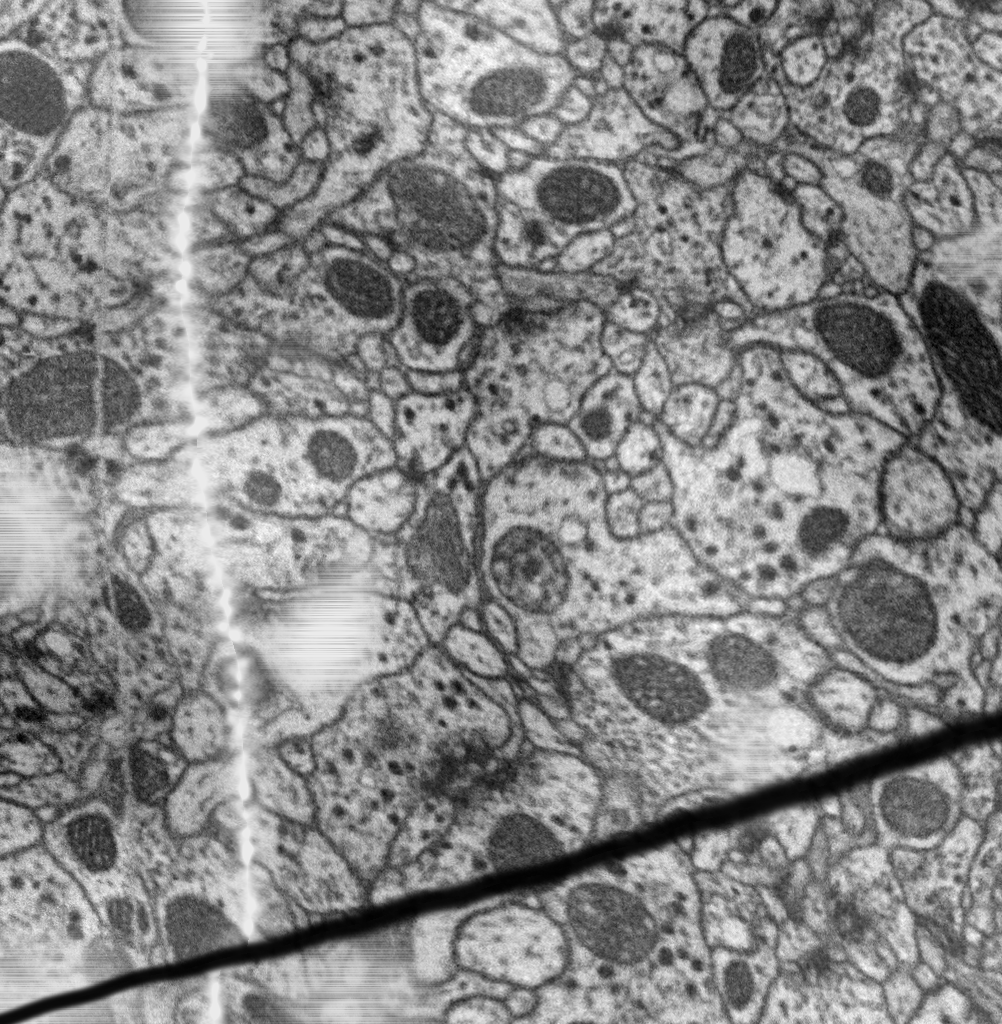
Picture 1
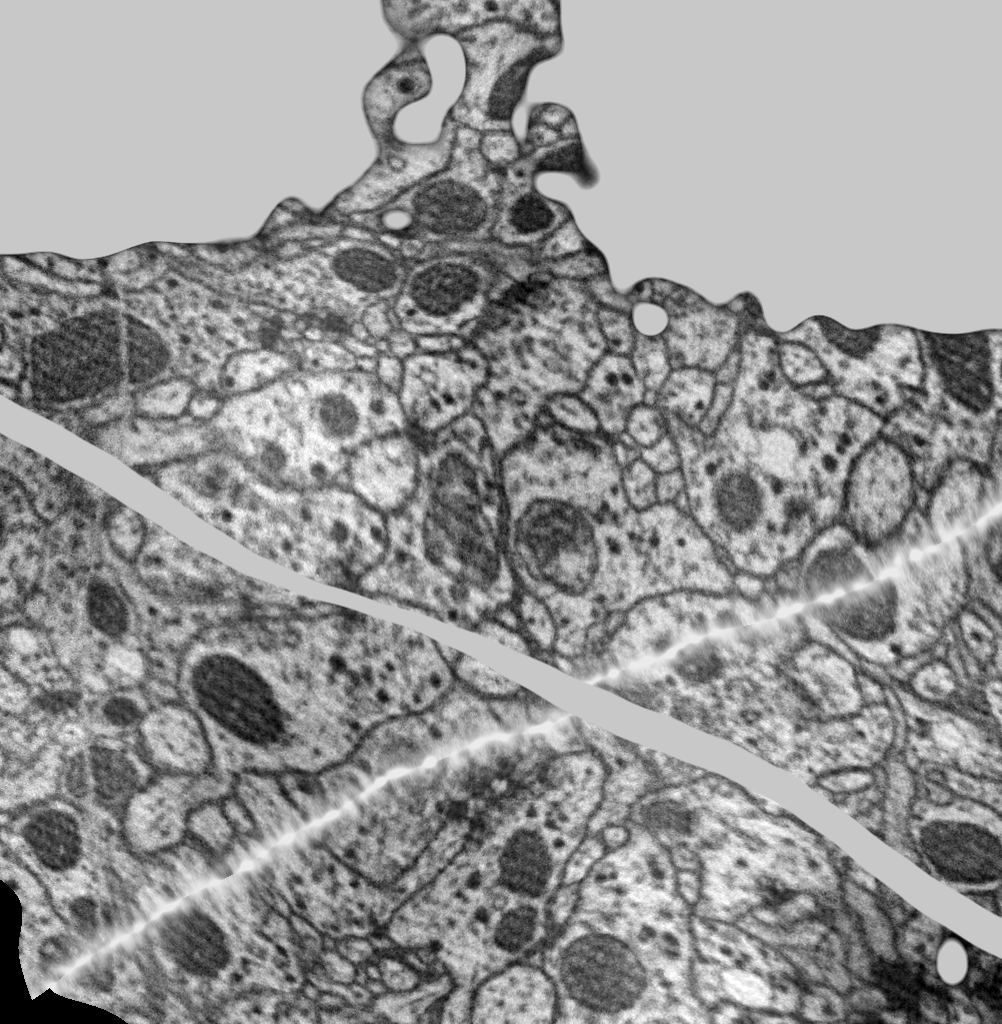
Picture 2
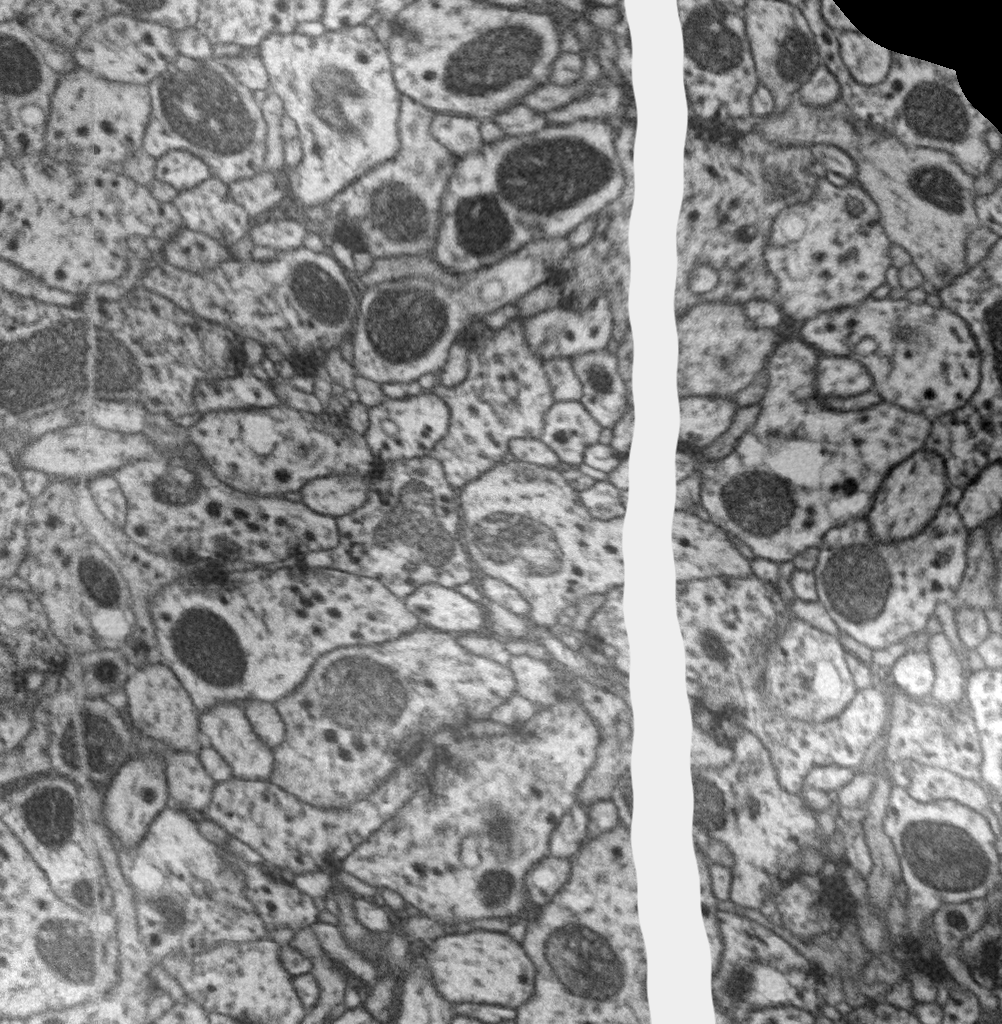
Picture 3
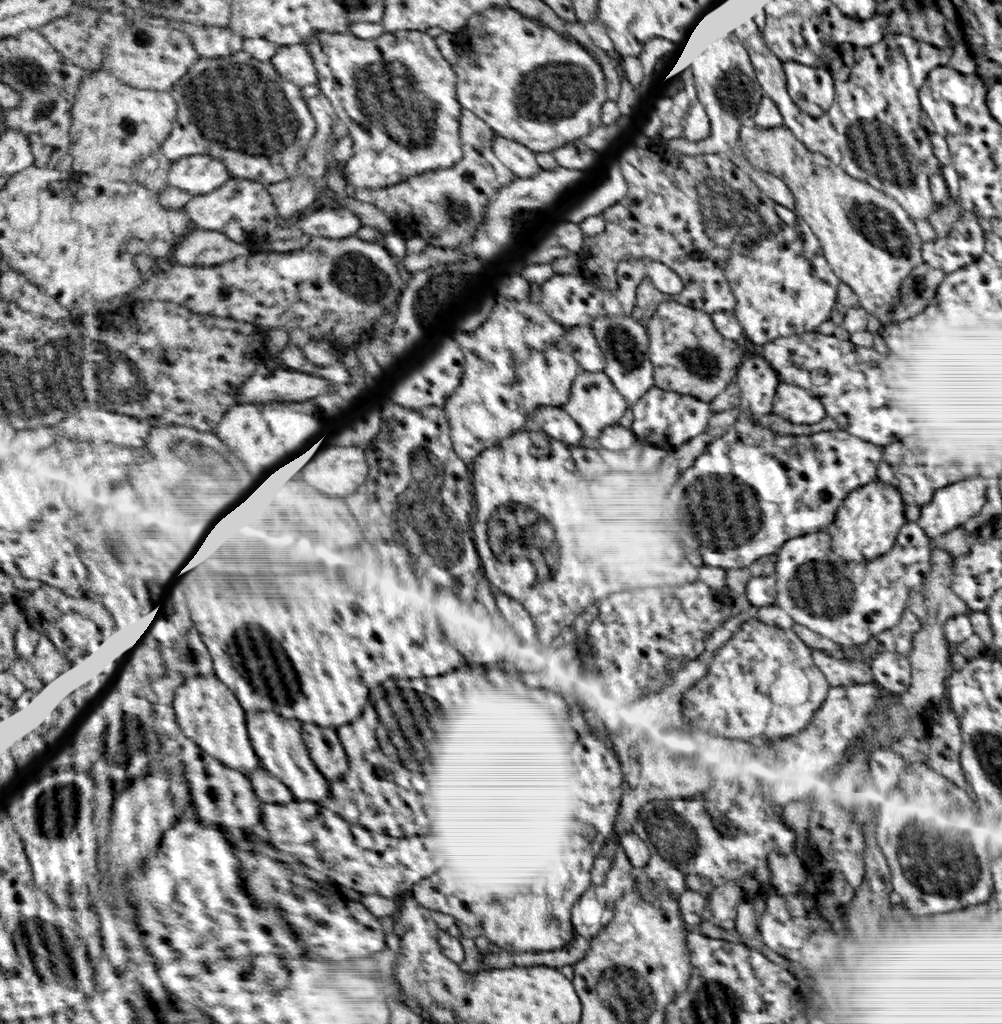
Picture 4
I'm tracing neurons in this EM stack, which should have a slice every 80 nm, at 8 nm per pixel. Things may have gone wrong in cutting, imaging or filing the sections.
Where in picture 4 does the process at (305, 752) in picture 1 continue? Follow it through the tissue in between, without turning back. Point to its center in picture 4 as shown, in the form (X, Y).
(327, 753)

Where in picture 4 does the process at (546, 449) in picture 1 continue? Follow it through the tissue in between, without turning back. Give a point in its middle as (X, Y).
(558, 423)

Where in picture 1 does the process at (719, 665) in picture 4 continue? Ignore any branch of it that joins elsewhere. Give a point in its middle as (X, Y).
(847, 700)

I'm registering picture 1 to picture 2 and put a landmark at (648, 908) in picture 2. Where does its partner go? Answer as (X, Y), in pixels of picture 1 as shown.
(648, 860)

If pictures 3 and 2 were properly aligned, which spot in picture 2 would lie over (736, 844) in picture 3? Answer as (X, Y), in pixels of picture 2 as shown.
(704, 855)

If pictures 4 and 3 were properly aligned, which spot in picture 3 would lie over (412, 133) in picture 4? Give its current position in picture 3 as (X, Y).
(354, 129)

